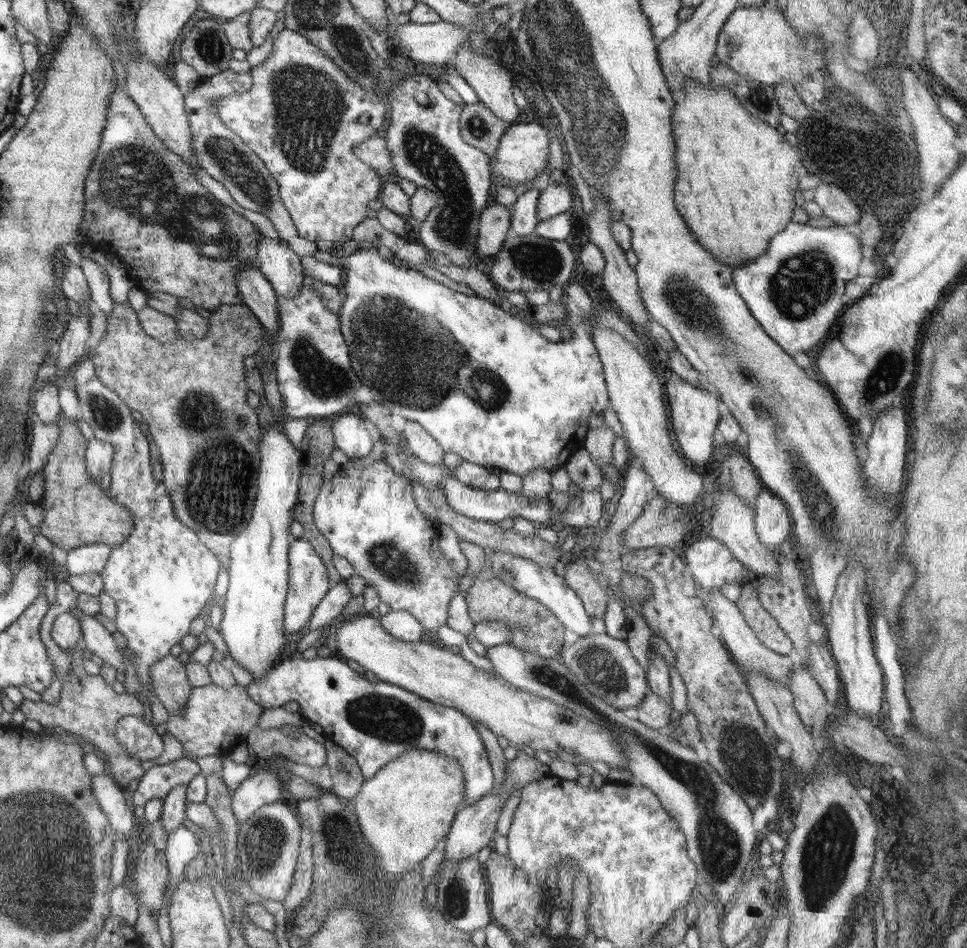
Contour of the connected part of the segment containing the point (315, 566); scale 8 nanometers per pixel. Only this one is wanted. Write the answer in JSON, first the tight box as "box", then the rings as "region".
{"box":[285,538,331,634],"region":[[[303,538],[290,542],[289,594],[285,601],[285,624],[290,634],[298,632],[302,626],[308,626],[314,610],[324,600],[331,587],[325,560],[322,560],[310,544]]]}

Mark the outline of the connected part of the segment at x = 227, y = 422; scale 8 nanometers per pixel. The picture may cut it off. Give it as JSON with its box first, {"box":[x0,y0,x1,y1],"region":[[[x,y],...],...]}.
{"box":[89,302,265,557],"region":[[[115,302],[113,312],[107,315],[107,333],[105,338],[101,340],[96,348],[90,349],[89,359],[95,366],[95,374],[102,379],[107,387],[113,391],[117,391],[124,401],[130,405],[130,408],[136,411],[140,420],[148,424],[152,440],[158,446],[162,458],[162,482],[166,484],[166,491],[169,492],[170,499],[173,500],[174,515],[178,516],[178,521],[190,527],[201,540],[202,544],[209,548],[213,554],[220,557],[228,556],[228,548],[230,542],[234,542],[242,530],[249,525],[250,516],[253,516],[252,506],[254,506],[254,498],[257,498],[257,480],[260,478],[261,455],[259,450],[259,442],[261,442],[262,433],[260,432],[260,424],[256,418],[256,409],[252,412],[252,408],[246,402],[246,376],[244,376],[244,358],[256,355],[263,340],[265,340],[265,332],[257,315],[253,313],[244,304],[240,305],[221,305],[216,310],[210,310],[210,316],[207,318],[209,329],[206,336],[196,338],[194,341],[188,341],[181,335],[172,342],[158,342],[156,338],[152,338],[145,333],[144,327],[141,325],[137,312],[132,309],[130,304],[118,304]]]}

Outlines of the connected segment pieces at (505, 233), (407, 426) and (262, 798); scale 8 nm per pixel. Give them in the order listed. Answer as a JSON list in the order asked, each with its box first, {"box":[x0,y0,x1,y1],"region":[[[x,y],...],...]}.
[{"box":[477,203,511,262],"region":[[[501,203],[487,205],[479,218],[477,251],[479,262],[490,260],[510,236],[511,209]]]},{"box":[401,420,445,466],"region":[[[404,420],[401,434],[407,442],[408,451],[412,455],[427,463],[428,466],[444,466],[445,449],[420,424],[411,420]]]},{"box":[232,762,284,822],"region":[[[260,762],[255,771],[232,792],[232,808],[239,822],[252,817],[261,806],[278,802],[282,798],[282,786],[284,783],[278,778],[278,772]]]}]

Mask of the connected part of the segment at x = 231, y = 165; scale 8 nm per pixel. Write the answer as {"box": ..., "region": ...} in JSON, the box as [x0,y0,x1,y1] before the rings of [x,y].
{"box":[186,69,320,256],"region":[[[227,69],[214,77],[203,78],[190,93],[186,93],[186,110],[193,134],[192,150],[201,168],[206,169],[212,178],[222,182],[242,208],[267,216],[278,231],[280,239],[286,241],[297,255],[320,256],[316,243],[302,238],[297,233],[293,217],[282,202],[280,184],[272,172],[244,140],[226,127],[215,110],[215,102],[218,99],[248,92],[253,82],[251,73],[240,75]]]}

